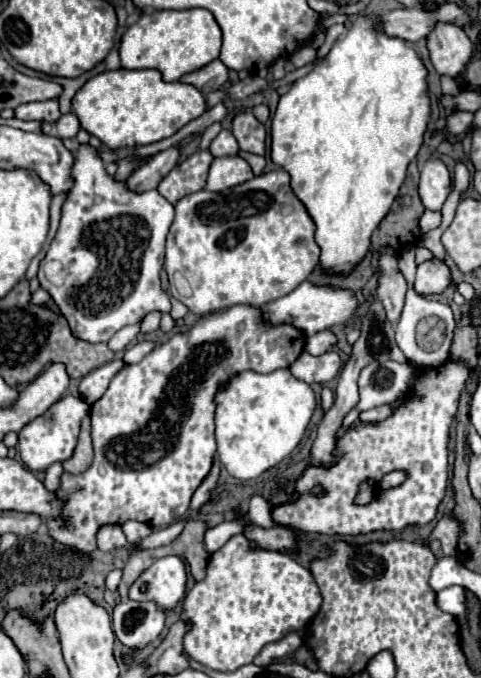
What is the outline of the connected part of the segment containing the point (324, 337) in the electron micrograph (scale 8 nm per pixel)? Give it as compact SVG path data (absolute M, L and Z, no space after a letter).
M325 329L325 331L319 331L319 333L315 333L315 335L311 335L311 337L307 339L305 351L311 353L311 355L321 355L321 353L333 349L335 343L337 343L337 335L335 335L333 331Z

